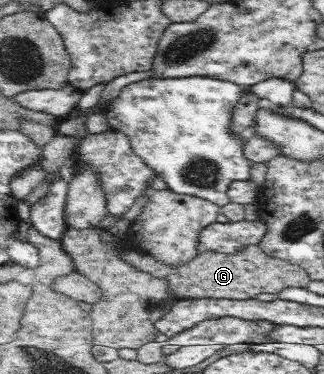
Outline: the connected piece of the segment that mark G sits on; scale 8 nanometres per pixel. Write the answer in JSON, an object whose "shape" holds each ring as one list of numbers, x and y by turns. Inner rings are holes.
{"shape":[[247,244,239,252,201,252,195,258,180,265,163,264,157,259,134,250,126,250,120,257,129,265,165,279,169,283,172,296,178,299,227,298,233,300,253,299,261,292,275,294,285,287,308,288,308,272,299,265,286,260,278,260,265,254,257,244]]}

